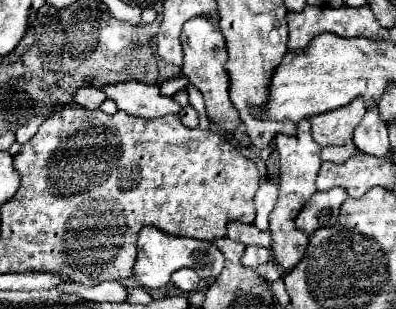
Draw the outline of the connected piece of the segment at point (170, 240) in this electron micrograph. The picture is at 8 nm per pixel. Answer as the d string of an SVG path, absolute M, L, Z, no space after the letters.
M144 228L138 236L138 260L134 266L134 278L146 288L162 288L170 282L172 272L180 268L192 268L200 278L218 278L224 268L224 254L204 240L184 240L168 236L156 228Z

